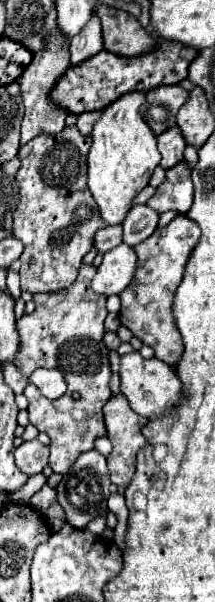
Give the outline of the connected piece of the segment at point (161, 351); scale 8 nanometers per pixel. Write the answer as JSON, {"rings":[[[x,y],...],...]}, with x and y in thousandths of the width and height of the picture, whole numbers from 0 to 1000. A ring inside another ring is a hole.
{"rings":[[[823,357],[777,377],[721,380],[721,387],[693,397],[619,410],[647,440],[600,477],[572,480],[572,487],[553,487],[563,540],[581,540],[674,573],[712,576],[721,593],[795,610],[814,610],[851,590],[851,570],[814,543],[795,497],[814,493],[814,480],[823,480],[823,453],[860,450],[860,437],[916,400],[926,400],[926,374],[888,367],[870,357]]]}

